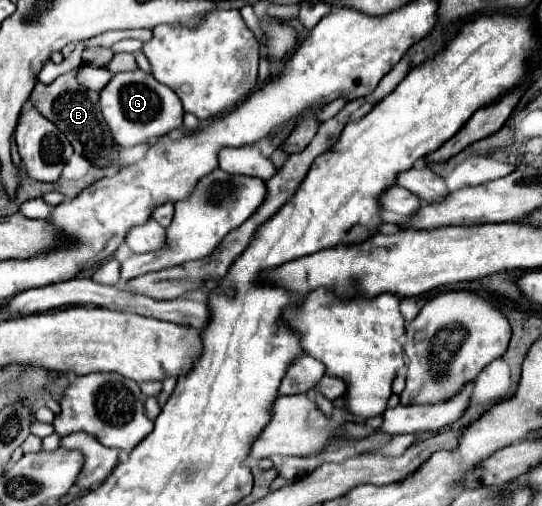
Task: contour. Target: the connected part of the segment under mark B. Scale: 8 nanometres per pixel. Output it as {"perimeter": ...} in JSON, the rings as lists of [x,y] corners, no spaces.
{"perimeter":[[[82,66],[58,76],[52,84],[38,82],[30,94],[30,104],[50,122],[58,126],[58,130],[70,140],[76,154],[88,158],[92,166],[96,168],[122,168],[122,158],[118,152],[118,146],[114,144],[114,138],[110,136],[110,128],[102,120],[100,104],[98,104],[98,92],[86,88],[78,82],[78,72]]]}

